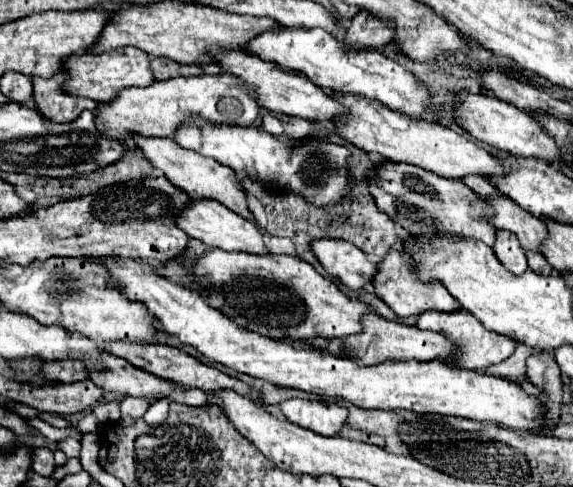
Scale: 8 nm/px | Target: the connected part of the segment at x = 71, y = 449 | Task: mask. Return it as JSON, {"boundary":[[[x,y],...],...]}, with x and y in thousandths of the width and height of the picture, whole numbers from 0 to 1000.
{"boundary":[[[119,897],[101,910],[101,922],[108,922],[115,930],[115,938],[136,938],[140,934],[140,906]]]}

